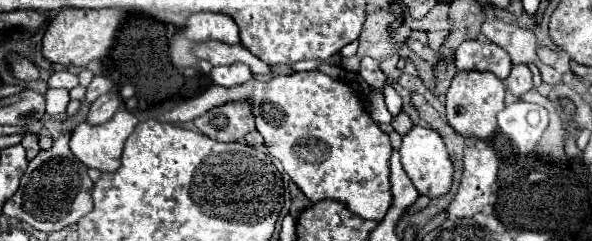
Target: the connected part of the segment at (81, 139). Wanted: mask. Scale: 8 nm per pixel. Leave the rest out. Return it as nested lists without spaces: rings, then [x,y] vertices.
[[[120,109],[104,125],[80,123],[72,131],[70,149],[86,167],[112,173],[120,167],[124,143],[136,125],[138,119],[126,109]]]

